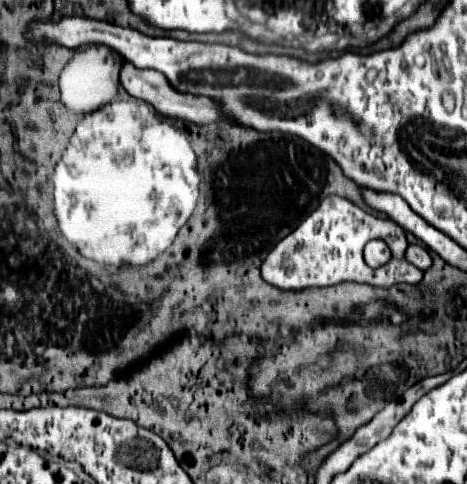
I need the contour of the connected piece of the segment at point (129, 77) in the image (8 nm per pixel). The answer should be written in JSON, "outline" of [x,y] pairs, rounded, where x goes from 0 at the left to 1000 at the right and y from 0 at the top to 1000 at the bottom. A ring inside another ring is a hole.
{"outline":[[[263,130],[259,151],[255,151],[255,171],[281,200],[293,200],[302,209],[323,213],[332,221],[332,229],[349,233],[353,242],[400,246],[400,250],[413,250],[413,254],[469,254],[469,250],[478,250],[473,238],[469,238],[469,221],[452,205],[392,196],[392,192],[366,184],[366,176],[358,176],[358,163],[345,151],[336,151],[336,147],[293,143],[281,130]]]}

